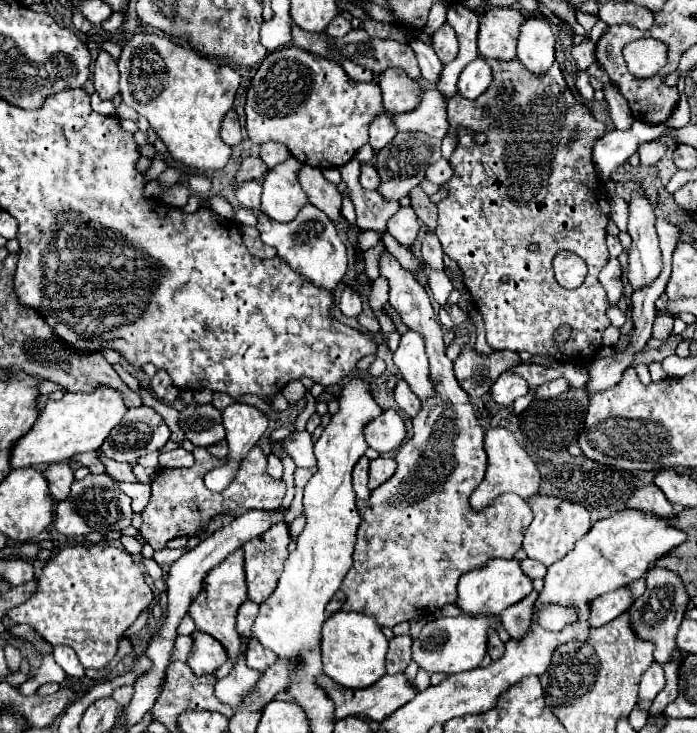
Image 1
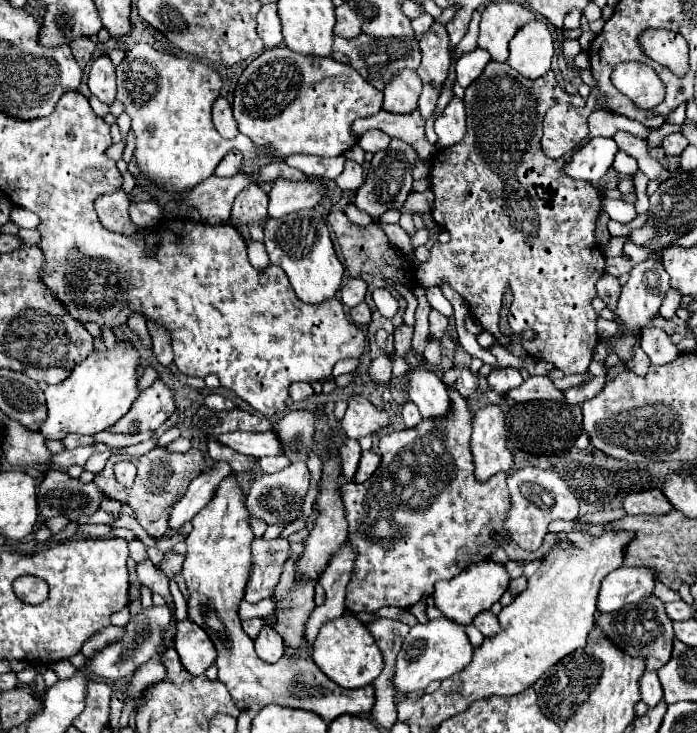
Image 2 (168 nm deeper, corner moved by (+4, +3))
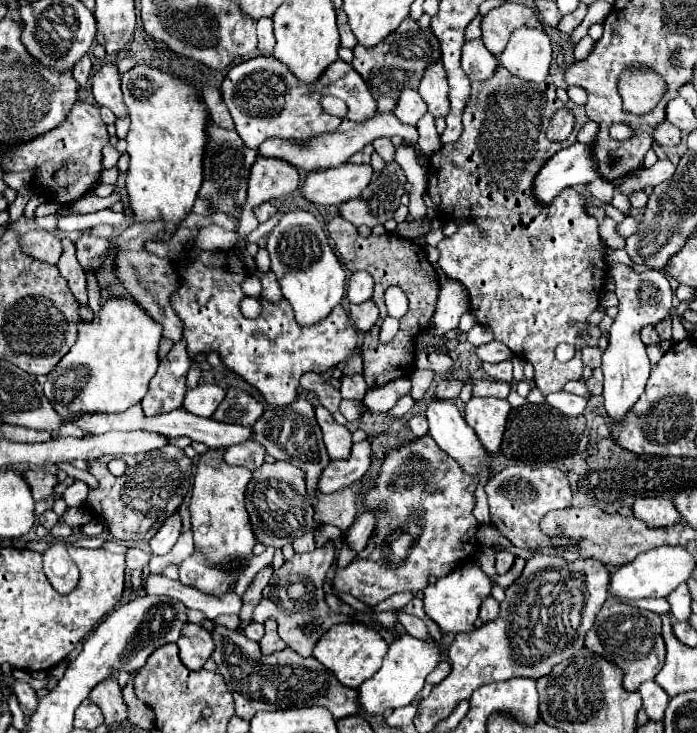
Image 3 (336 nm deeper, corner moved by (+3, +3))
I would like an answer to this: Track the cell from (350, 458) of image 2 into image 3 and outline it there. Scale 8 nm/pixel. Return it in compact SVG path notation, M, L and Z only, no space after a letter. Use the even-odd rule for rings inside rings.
M317 407L315 409L317 415L317 423L323 431L323 441L325 441L325 449L329 453L331 459L347 459L351 455L351 431L339 423L335 423L335 419L331 417L331 413L325 407Z

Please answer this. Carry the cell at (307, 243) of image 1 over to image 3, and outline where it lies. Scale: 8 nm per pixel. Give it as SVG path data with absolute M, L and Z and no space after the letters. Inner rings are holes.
M289 211L267 237L271 271L275 271L283 297L291 303L301 325L313 325L327 317L345 293L345 271L329 247L323 223L309 211Z

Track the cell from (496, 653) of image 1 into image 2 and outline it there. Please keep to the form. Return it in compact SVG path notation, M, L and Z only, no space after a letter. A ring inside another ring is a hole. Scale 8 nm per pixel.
M482 611L482 615L476 615L474 617L474 625L476 629L488 637L488 635L496 635L500 631L500 623L498 623L498 617L492 613L492 611Z

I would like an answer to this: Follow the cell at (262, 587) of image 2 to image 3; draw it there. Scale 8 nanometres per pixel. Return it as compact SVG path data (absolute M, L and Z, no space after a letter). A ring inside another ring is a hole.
M253 581L247 591L243 593L243 611L241 611L241 619L251 619L251 611L255 609L255 605L261 601L261 591L269 585L269 581Z

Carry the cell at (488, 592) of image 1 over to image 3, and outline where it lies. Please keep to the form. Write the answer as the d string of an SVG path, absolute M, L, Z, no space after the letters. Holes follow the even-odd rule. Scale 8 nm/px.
M465 563L463 567L457 567L451 575L441 577L433 585L425 587L425 591L423 591L425 611L441 627L443 633L471 631L473 623L477 619L479 605L483 603L483 599L487 599L491 595L491 587L493 587L493 581L477 563Z

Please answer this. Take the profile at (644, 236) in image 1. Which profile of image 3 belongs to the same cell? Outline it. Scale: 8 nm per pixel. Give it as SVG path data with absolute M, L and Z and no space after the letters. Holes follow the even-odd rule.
M617 263L612 265L609 275L615 282L615 295L619 299L619 313L609 329L609 347L603 353L603 397L605 411L611 421L619 421L627 415L631 405L645 391L645 383L649 377L649 359L645 353L645 343L641 341L641 329L647 325L657 325L671 313L671 287L663 273L636 272L629 266Z

